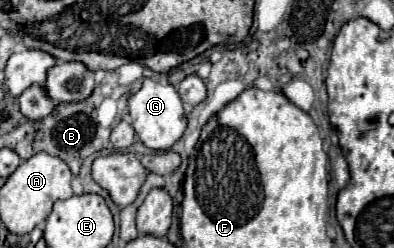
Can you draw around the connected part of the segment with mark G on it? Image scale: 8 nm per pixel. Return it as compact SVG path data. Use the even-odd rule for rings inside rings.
M144 78L138 92L128 98L128 114L132 118L132 128L140 142L152 150L168 150L186 130L186 114L182 100L174 86L164 82L154 82L152 78Z

